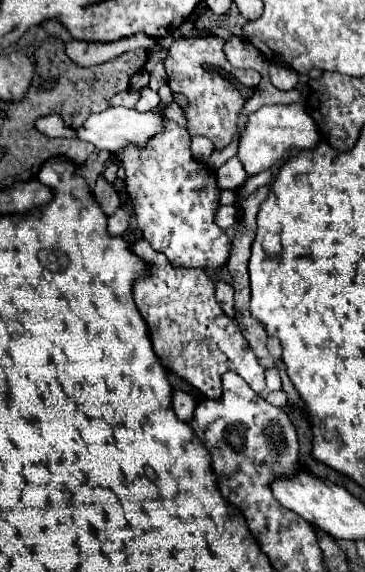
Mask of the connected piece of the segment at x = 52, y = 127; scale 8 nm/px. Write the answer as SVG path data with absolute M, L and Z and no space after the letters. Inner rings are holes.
M55 115L39 119L37 129L41 129L41 133L45 133L47 137L77 137L77 133L73 129L67 129L63 125L63 121L59 117L55 117Z

